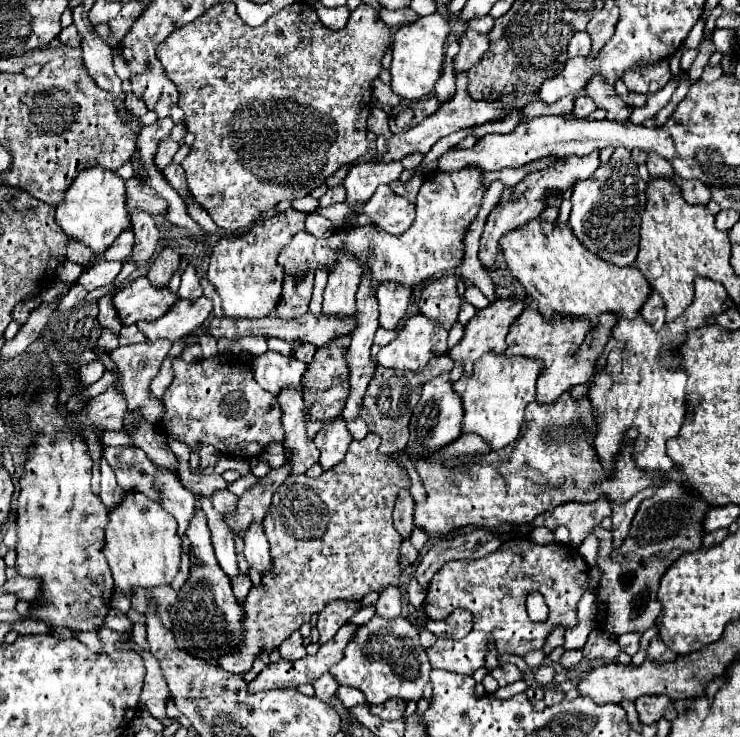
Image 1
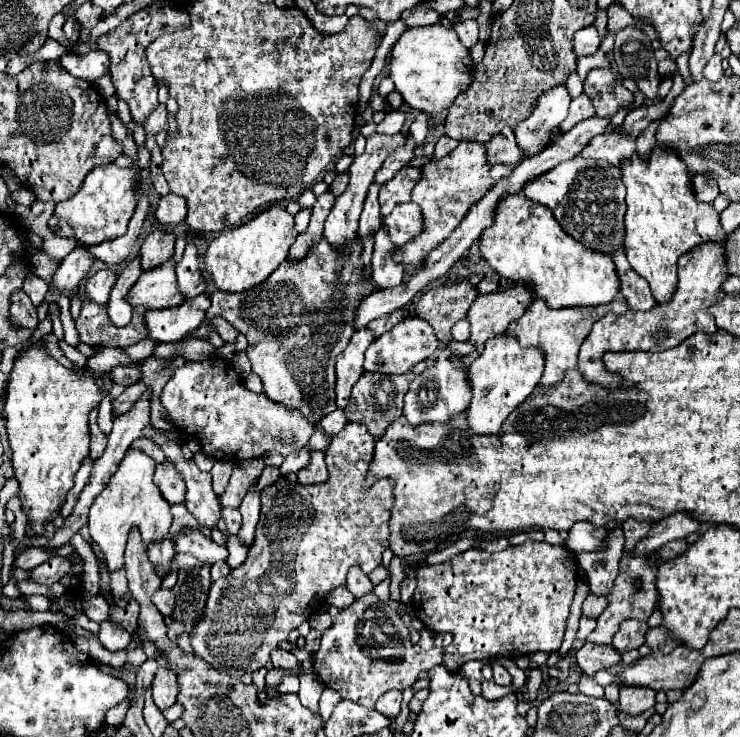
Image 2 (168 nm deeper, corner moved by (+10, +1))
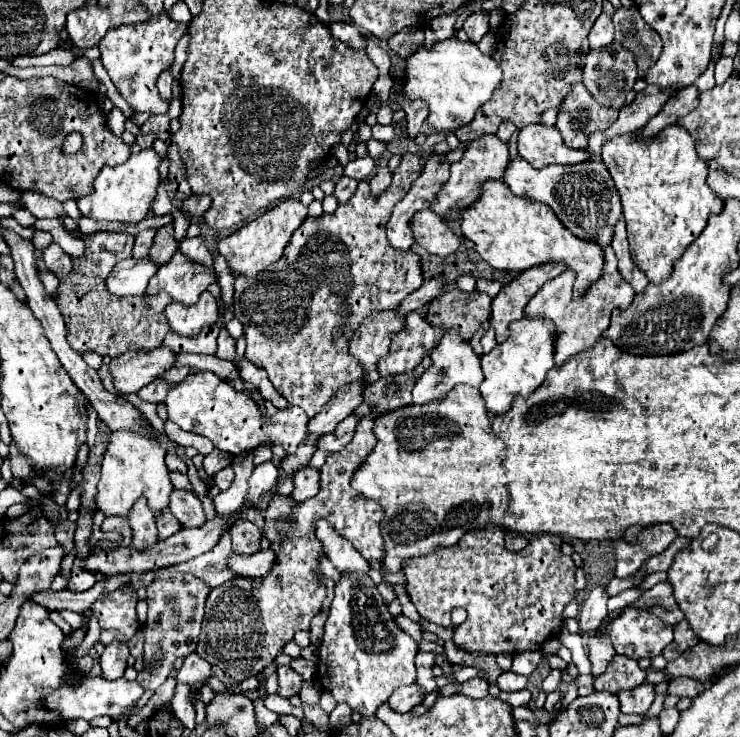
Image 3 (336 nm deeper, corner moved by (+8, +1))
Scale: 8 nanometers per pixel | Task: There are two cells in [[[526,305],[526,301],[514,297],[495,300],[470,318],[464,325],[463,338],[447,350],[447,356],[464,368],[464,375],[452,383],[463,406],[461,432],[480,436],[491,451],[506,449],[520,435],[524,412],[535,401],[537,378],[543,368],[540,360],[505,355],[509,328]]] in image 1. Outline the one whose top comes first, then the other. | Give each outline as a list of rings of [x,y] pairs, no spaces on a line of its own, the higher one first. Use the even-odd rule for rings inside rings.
[[[511,297],[495,300],[495,302],[490,303],[486,308],[482,308],[482,310],[476,313],[476,315],[470,318],[469,322],[464,325],[463,338],[459,340],[455,346],[447,350],[447,356],[450,356],[454,363],[460,362],[460,364],[462,364],[465,376],[471,376],[474,372],[475,364],[477,364],[484,355],[505,354],[507,348],[506,337],[509,328],[512,322],[525,310],[526,305],[526,301],[516,300],[516,298]]]
[[[484,355],[477,364],[471,376],[462,375],[460,380],[452,383],[454,393],[460,397],[463,406],[461,432],[473,433],[489,444],[491,451],[506,449],[520,435],[526,407],[535,401],[537,378],[543,368],[540,360],[525,356]]]

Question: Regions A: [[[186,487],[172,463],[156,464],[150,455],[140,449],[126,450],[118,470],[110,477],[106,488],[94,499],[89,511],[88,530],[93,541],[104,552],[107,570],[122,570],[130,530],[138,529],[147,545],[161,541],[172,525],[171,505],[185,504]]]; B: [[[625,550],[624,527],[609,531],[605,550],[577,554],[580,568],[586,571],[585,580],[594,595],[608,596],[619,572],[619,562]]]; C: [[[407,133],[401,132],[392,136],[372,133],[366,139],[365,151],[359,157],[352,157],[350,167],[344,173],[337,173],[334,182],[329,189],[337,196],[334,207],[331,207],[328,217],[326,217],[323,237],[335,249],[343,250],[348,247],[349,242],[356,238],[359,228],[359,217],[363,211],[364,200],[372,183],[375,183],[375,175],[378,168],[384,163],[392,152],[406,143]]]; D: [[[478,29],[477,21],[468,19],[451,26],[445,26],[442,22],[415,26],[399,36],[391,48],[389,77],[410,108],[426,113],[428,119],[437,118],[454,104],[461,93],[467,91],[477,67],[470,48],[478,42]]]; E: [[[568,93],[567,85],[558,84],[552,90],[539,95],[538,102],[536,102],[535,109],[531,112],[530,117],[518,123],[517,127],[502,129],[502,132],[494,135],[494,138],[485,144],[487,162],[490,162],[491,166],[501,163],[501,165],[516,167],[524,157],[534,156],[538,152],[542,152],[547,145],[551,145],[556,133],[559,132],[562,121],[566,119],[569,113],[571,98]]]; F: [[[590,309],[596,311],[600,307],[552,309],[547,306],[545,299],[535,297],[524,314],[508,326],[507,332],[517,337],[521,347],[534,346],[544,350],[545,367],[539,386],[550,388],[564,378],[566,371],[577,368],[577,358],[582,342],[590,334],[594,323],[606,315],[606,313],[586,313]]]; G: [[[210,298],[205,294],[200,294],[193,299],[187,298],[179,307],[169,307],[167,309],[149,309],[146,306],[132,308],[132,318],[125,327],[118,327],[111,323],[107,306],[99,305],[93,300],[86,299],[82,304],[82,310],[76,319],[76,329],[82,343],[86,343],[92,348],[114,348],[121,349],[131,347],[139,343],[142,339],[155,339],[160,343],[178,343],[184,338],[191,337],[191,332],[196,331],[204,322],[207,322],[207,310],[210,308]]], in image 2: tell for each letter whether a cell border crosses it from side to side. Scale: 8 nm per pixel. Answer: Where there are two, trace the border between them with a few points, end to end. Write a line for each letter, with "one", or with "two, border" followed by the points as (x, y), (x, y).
A: two, border (157, 464), (154, 467), (153, 483), (170, 505)
B: one
C: two, border (347, 169), (349, 182), (346, 188), (337, 196)
D: two, border (451, 25), (459, 40), (469, 48)
E: two, border (513, 128), (512, 131), (517, 145), (524, 156)
F: one
G: two, border (149, 310), (143, 316), (148, 337)

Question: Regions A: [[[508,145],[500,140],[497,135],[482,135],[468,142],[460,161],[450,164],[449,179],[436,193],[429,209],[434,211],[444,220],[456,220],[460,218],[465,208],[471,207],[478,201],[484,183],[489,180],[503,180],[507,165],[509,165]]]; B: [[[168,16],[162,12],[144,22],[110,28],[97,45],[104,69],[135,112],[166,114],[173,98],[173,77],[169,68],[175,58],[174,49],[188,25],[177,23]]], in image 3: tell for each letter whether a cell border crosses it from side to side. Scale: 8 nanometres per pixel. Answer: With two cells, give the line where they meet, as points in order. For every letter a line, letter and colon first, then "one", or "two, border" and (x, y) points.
A: one
B: two, border (168, 70), (166, 69), (156, 79), (156, 87), (158, 93), (169, 102)

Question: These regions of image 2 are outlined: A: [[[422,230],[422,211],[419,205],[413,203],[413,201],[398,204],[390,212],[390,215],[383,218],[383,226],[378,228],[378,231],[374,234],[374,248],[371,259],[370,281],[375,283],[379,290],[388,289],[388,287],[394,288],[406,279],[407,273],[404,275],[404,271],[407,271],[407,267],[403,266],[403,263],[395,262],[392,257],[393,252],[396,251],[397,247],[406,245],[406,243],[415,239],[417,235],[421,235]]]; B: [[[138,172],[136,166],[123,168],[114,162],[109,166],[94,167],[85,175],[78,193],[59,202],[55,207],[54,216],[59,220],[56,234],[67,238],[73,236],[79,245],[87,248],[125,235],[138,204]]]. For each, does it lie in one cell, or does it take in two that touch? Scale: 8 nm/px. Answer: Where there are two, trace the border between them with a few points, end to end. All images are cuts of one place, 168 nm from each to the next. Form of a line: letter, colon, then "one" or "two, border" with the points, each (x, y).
A: two, border (383, 226), (386, 227), (389, 239), (397, 246)
B: one

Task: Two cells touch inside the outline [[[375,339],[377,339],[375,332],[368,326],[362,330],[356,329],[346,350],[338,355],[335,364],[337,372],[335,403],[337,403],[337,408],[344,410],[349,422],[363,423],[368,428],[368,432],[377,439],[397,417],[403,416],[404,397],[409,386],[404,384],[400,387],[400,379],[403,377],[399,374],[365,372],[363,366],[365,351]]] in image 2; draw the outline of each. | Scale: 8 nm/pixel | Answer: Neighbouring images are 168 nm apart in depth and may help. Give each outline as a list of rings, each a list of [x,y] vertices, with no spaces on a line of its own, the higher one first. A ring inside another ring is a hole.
[[[368,326],[362,330],[356,329],[346,350],[338,355],[335,364],[337,372],[335,403],[337,403],[337,408],[344,410],[348,405],[354,384],[365,372],[363,366],[365,351],[371,343],[374,343],[375,339],[377,339],[375,332]]]
[[[364,372],[354,384],[348,405],[344,409],[346,419],[349,422],[363,423],[372,436],[380,438],[397,417],[403,416],[404,397],[409,386],[404,384],[400,387],[400,379],[403,377],[399,374]]]

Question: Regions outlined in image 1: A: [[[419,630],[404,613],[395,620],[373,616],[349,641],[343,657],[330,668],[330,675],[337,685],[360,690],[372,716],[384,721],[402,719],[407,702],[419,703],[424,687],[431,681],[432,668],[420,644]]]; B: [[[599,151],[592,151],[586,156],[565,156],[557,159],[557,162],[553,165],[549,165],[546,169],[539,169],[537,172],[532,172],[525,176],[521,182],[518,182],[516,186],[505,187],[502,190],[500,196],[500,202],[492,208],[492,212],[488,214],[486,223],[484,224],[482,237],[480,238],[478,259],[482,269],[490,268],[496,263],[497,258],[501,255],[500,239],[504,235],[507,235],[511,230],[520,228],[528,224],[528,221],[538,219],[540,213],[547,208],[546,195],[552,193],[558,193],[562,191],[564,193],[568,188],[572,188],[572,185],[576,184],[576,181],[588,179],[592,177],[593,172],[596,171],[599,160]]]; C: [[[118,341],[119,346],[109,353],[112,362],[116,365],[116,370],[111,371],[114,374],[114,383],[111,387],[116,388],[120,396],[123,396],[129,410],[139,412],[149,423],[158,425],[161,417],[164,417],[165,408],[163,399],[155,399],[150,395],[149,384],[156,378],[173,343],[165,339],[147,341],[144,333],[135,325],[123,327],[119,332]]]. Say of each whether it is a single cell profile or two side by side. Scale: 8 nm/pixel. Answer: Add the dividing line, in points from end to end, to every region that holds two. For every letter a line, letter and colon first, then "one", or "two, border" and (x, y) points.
A: two, border (406, 702), (399, 697), (390, 697), (379, 703), (369, 705)
B: one
C: two, border (146, 341), (132, 343), (119, 345)

